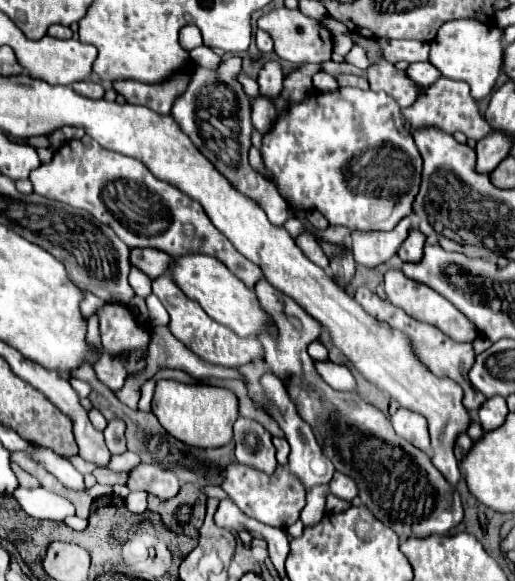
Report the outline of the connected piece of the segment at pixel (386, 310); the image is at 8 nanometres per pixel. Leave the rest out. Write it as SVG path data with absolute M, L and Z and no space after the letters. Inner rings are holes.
M360 287L360 289L356 291L356 301L358 301L358 303L364 307L364 311L370 313L372 317L378 317L378 319L390 323L392 327L398 327L400 331L404 331L404 333L410 337L412 347L414 347L414 351L418 353L418 357L424 361L424 365L426 365L434 375L438 375L438 377L450 377L450 379L454 379L456 383L460 383L462 389L464 389L464 407L470 411L470 415L476 417L476 413L478 413L478 409L482 407L482 403L486 401L486 397L484 397L482 393L478 393L478 391L470 385L470 381L468 381L468 377L466 377L466 373L468 373L470 367L474 365L474 349L472 349L472 343L456 343L456 341L452 341L452 339L450 339L448 335L444 335L438 327L428 325L428 323L420 323L420 321L408 317L402 309L390 305L388 301L382 301L378 295L370 293L366 287Z

